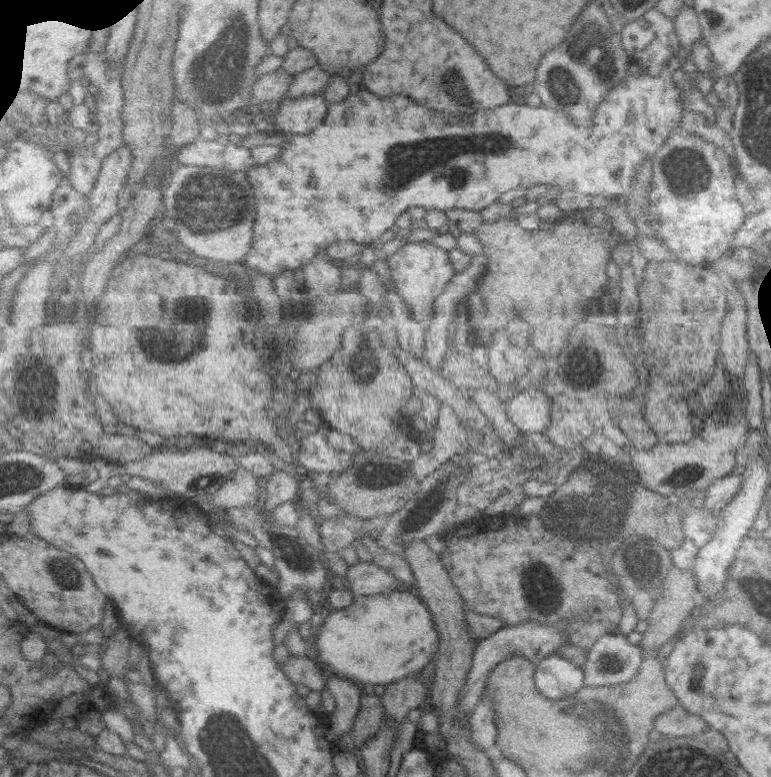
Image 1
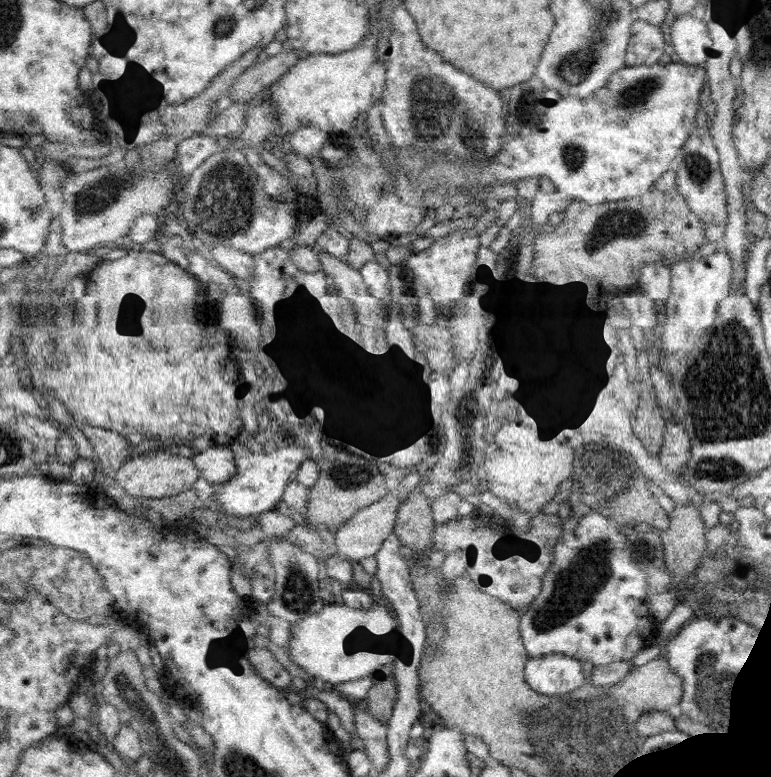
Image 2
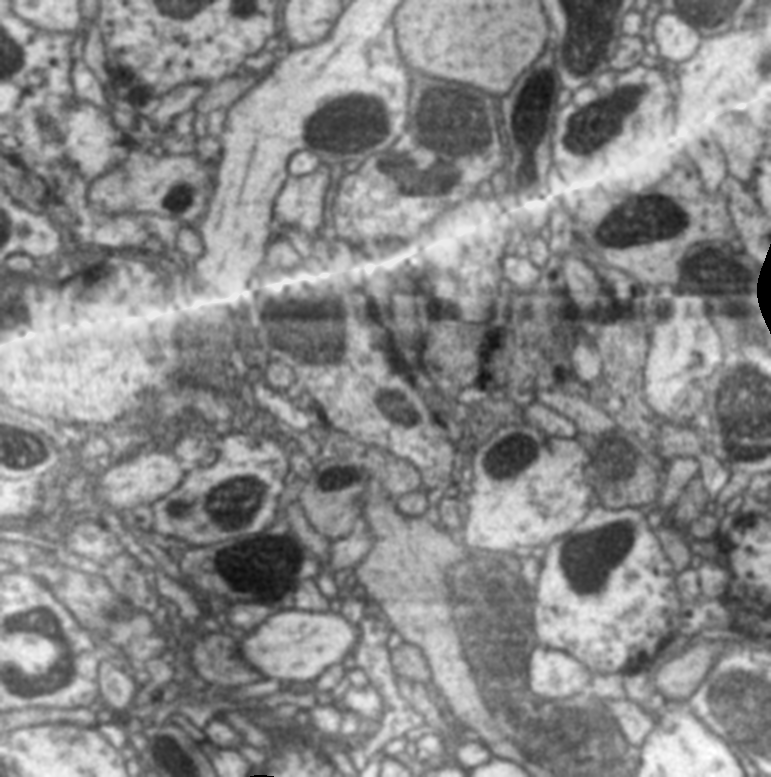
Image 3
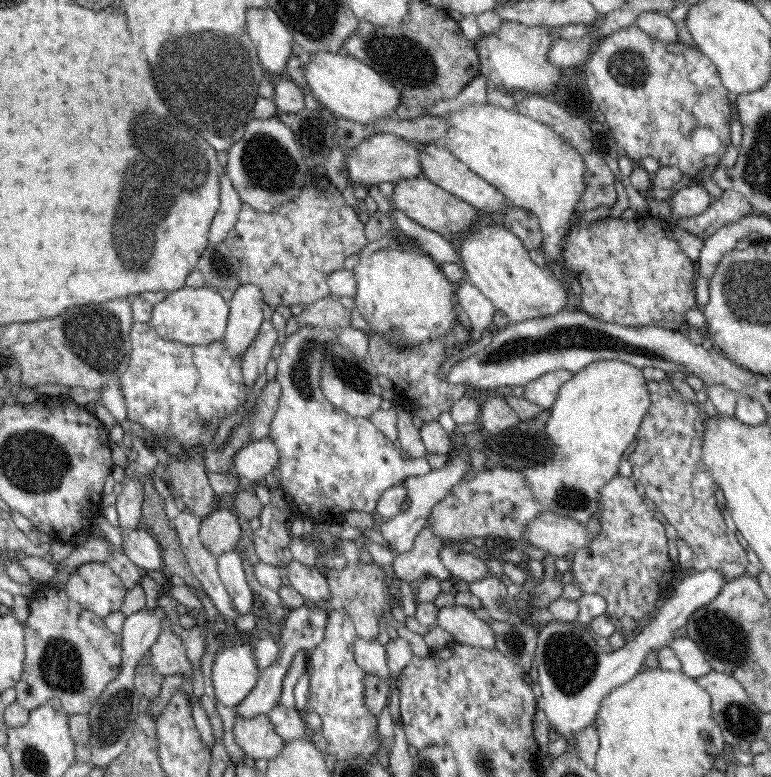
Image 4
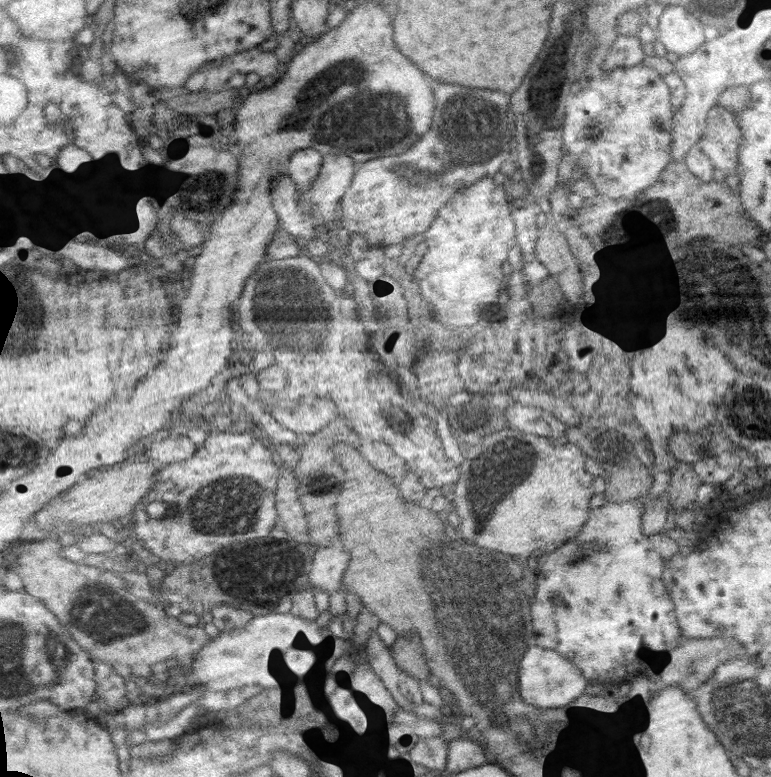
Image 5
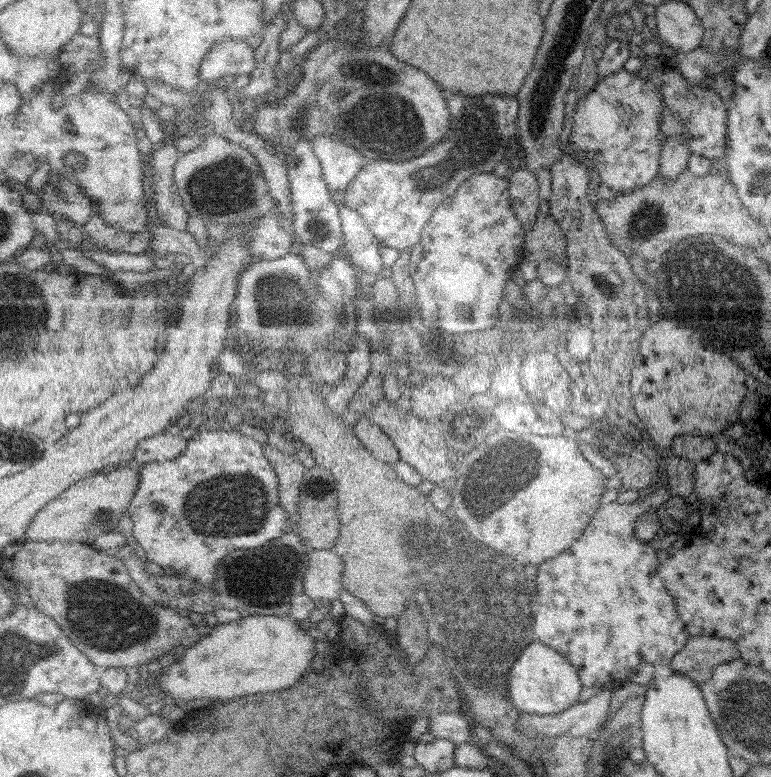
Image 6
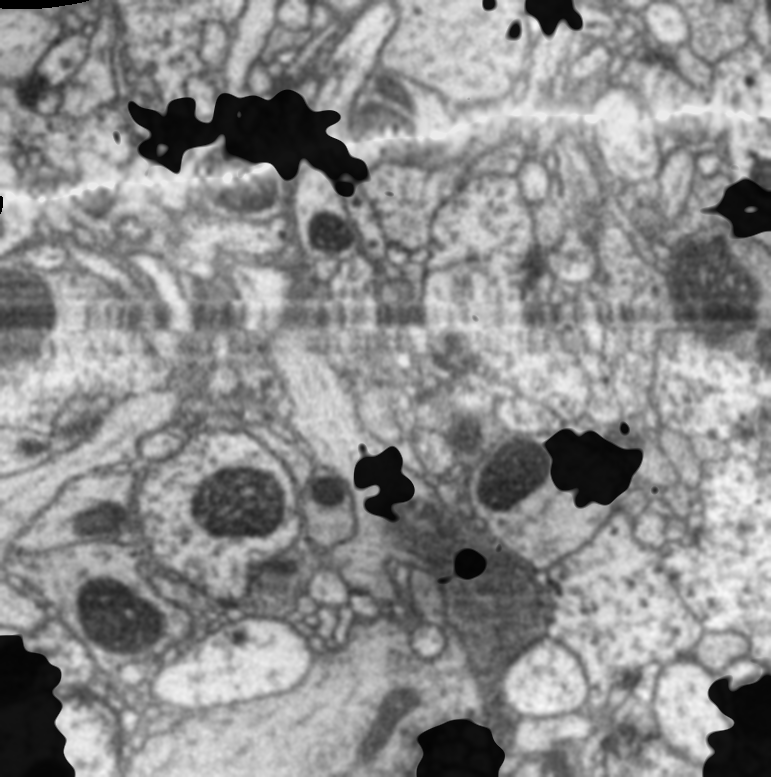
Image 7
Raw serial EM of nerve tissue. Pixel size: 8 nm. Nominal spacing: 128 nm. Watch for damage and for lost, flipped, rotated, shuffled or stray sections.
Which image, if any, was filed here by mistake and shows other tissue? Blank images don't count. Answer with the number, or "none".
4

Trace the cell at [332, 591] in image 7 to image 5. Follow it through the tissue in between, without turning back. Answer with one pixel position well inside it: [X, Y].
[330, 564]

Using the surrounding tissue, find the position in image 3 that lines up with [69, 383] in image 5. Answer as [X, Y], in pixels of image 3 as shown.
[76, 381]

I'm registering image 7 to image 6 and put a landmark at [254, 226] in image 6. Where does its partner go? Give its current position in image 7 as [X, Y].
[263, 225]

